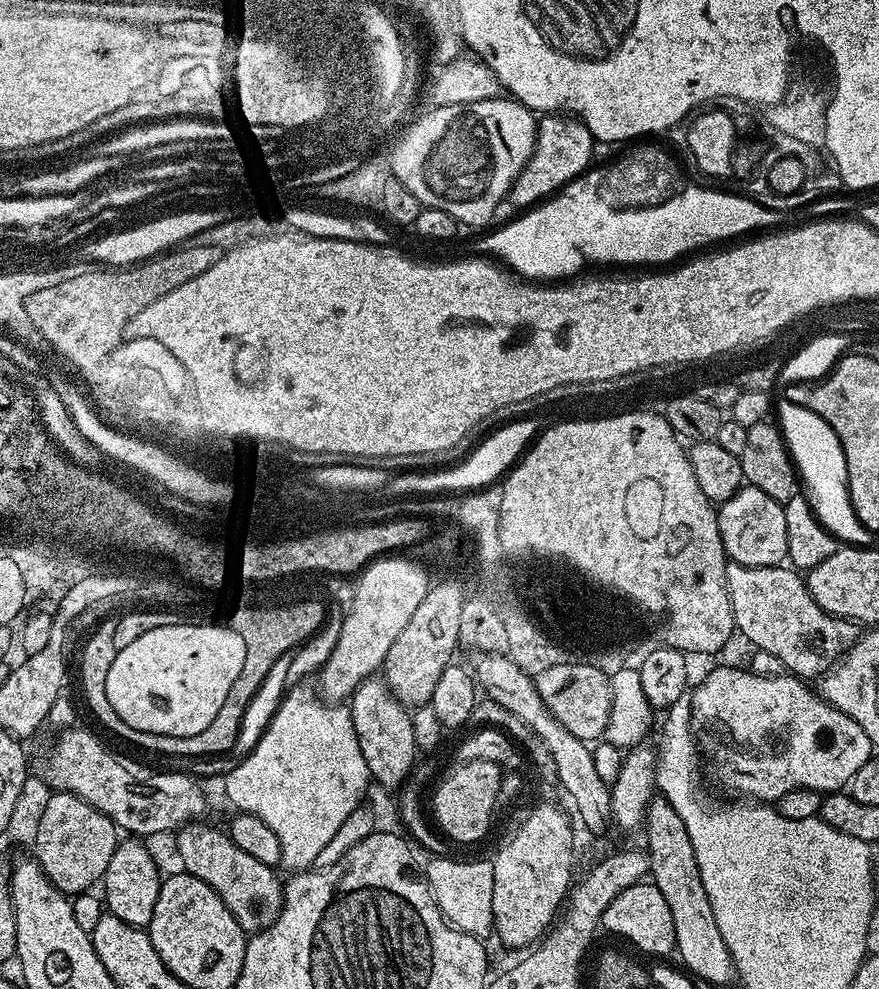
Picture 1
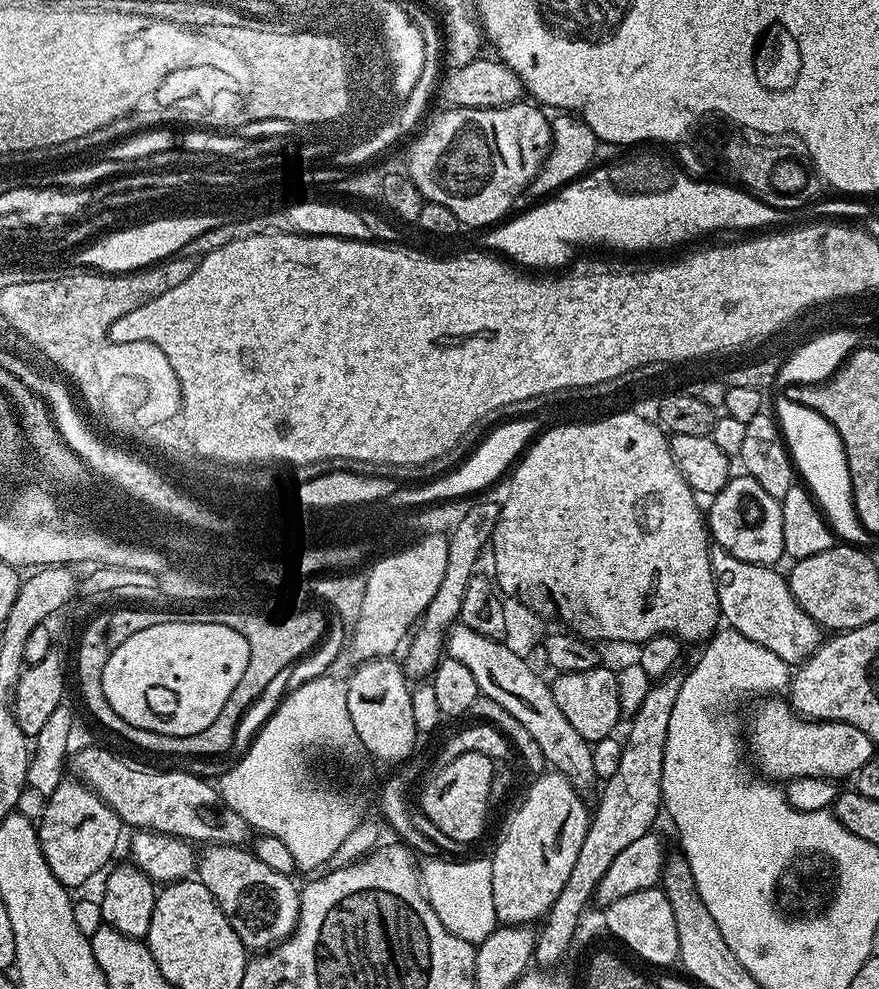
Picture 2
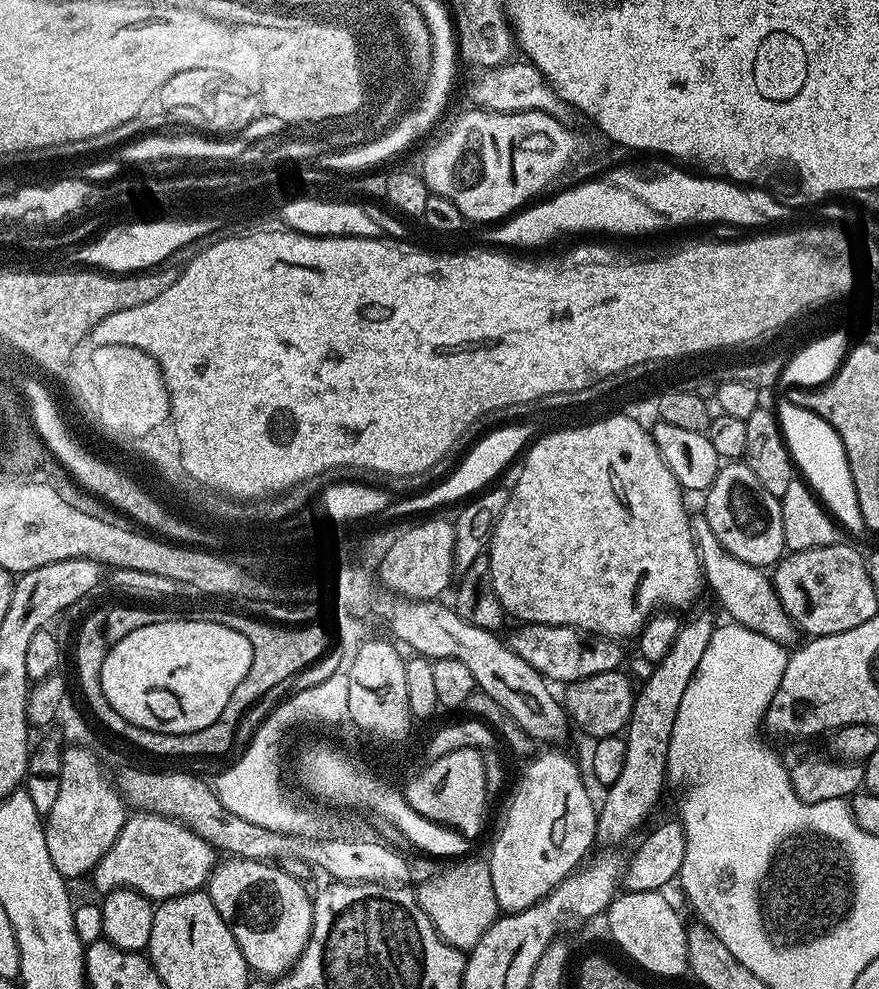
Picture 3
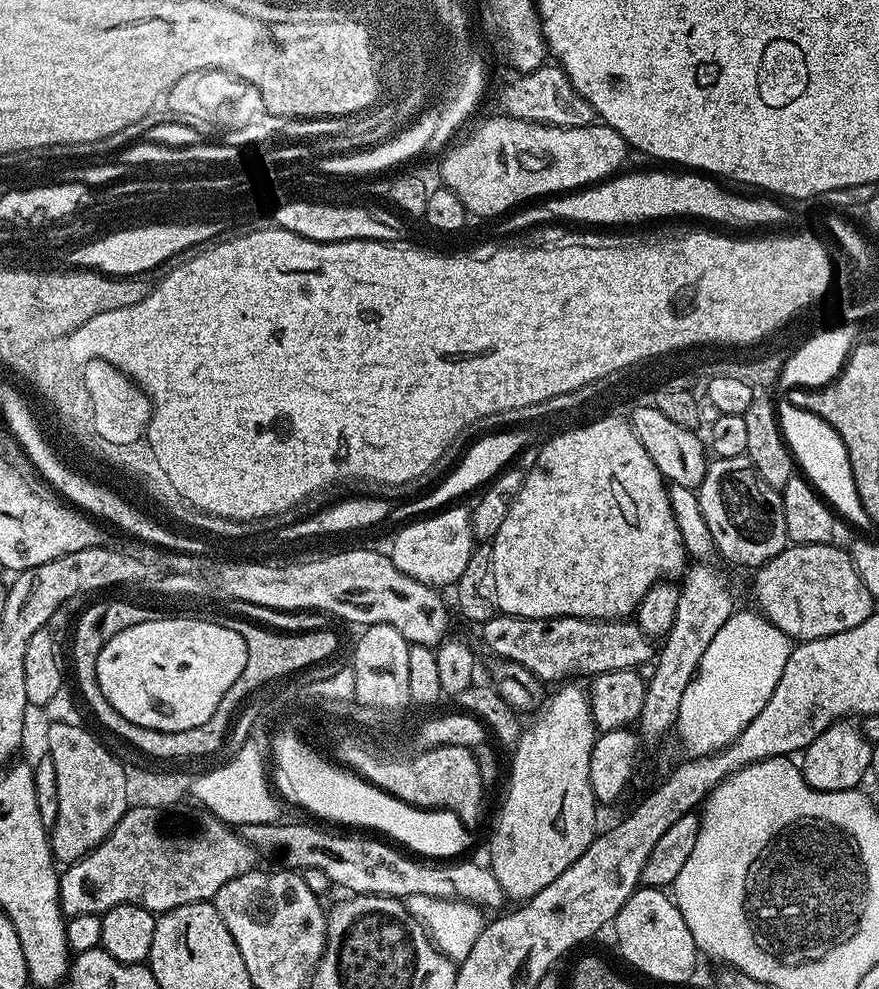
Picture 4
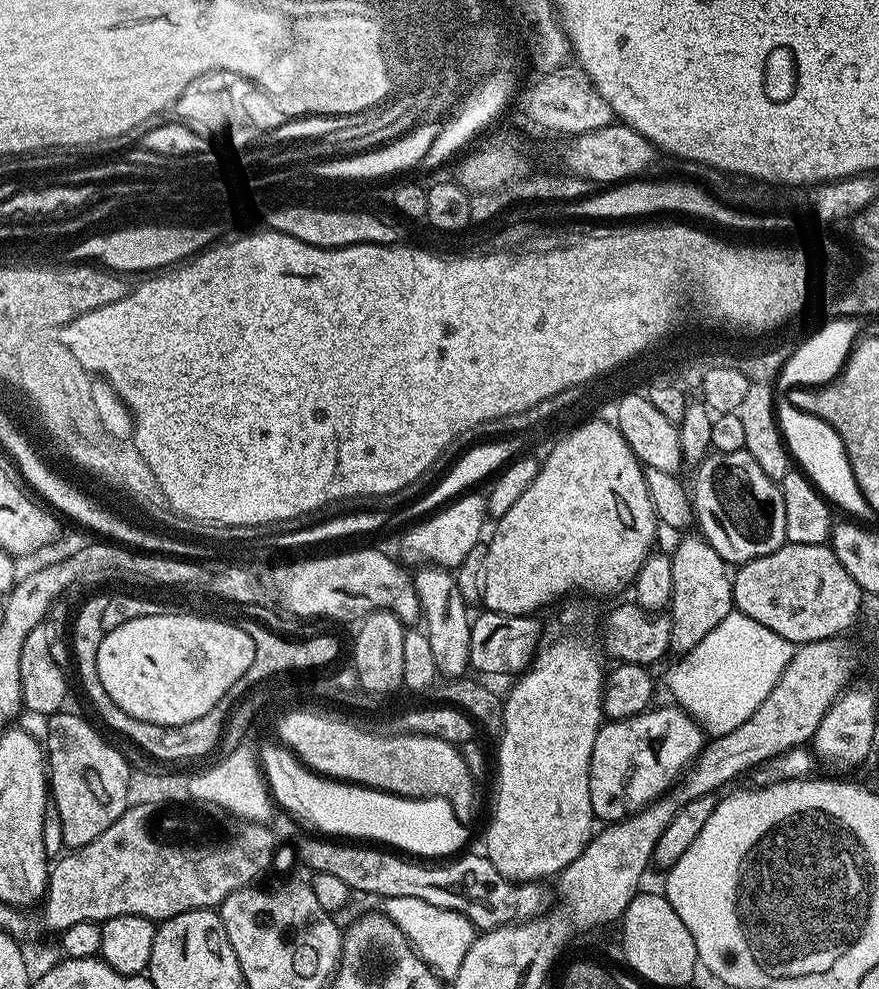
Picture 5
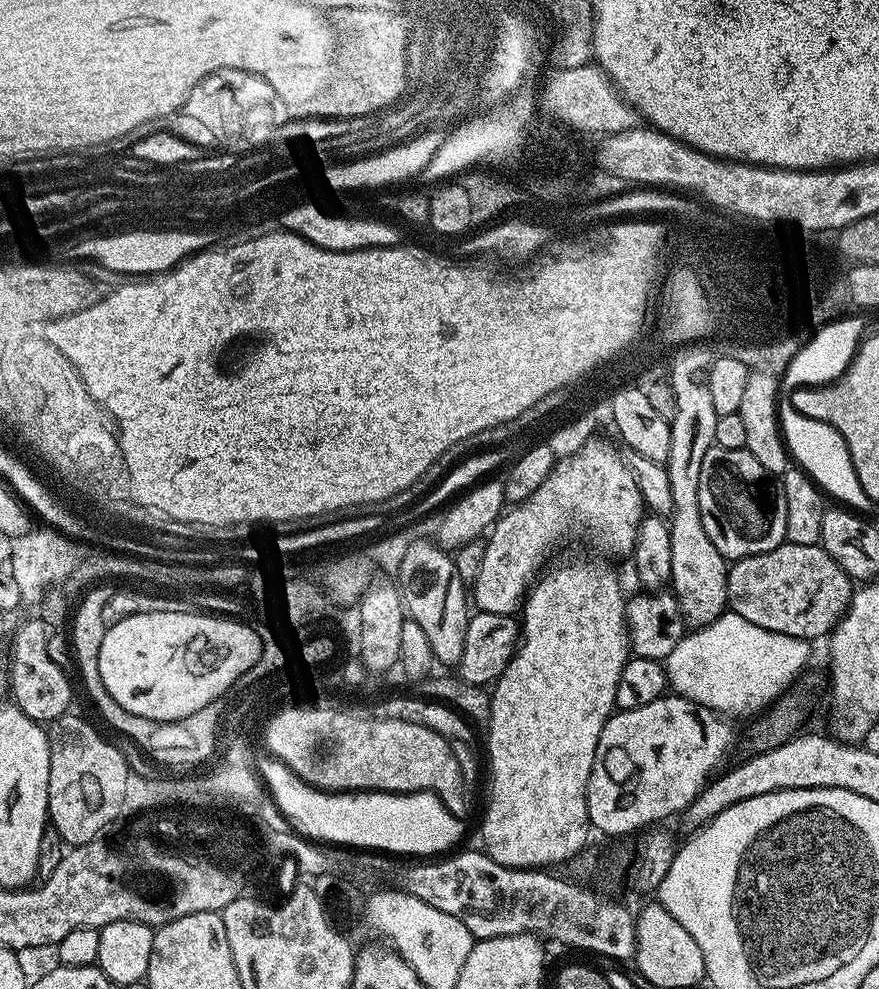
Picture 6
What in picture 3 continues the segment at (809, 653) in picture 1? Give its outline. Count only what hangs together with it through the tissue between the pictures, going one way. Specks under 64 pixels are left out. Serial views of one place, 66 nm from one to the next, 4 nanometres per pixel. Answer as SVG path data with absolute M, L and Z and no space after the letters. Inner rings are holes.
M703 514L692 516L692 533L704 571L705 585L710 592L712 588L717 602L732 615L729 617L735 623L746 626L758 634L766 634L766 638L774 642L785 646L795 645L796 636L798 637L797 626L786 614L776 593L776 587L772 585L771 575L763 568L755 568L750 562L742 562L742 558L734 558L734 554L730 554L718 542L714 530L710 530L710 522Z

